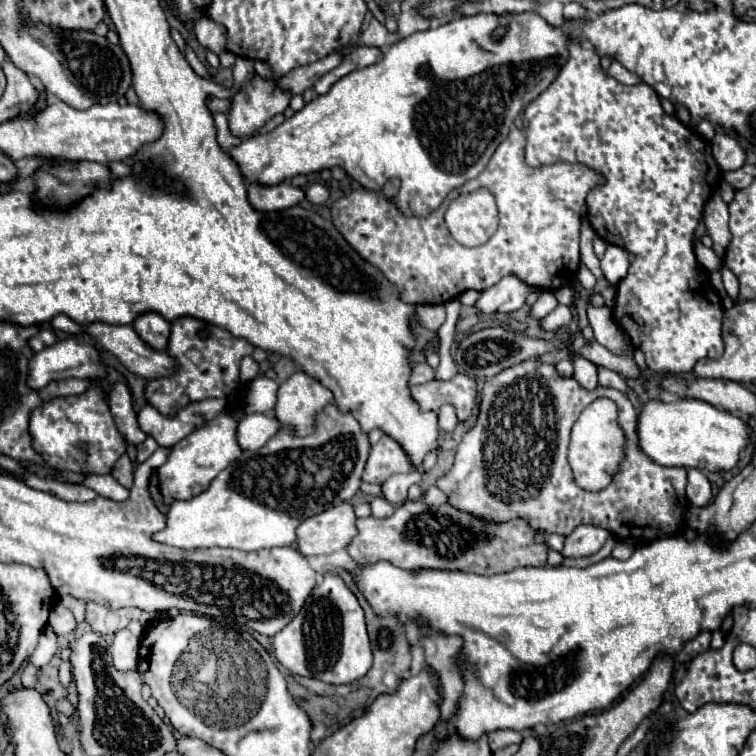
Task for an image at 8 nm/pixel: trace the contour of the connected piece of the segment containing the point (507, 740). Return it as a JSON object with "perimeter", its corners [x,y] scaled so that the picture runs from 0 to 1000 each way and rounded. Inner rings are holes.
{"perimeter":[[[668,964],[668,967],[652,967],[647,972],[647,988],[649,988],[649,993],[657,993],[657,991],[665,991],[665,988],[679,985],[679,983],[687,985],[689,978],[692,978],[692,972],[687,967],[673,967],[673,964]]]}

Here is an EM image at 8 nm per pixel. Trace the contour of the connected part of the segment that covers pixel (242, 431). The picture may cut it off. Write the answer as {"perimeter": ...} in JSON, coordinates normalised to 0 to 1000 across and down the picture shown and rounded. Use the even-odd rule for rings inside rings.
{"perimeter":[[[348,546],[327,549],[316,560],[316,570],[313,570],[316,591],[332,594],[332,597],[340,594],[340,591],[348,591],[369,567],[372,567],[372,562],[364,552],[356,552],[356,549],[348,549]]]}

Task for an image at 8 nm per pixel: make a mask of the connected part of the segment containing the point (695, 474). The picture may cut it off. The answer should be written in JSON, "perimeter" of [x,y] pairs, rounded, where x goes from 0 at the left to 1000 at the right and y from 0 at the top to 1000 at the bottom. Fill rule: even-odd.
{"perimeter":[[[909,620],[909,660],[922,671],[933,671],[940,657],[943,652],[935,631],[925,620]]]}

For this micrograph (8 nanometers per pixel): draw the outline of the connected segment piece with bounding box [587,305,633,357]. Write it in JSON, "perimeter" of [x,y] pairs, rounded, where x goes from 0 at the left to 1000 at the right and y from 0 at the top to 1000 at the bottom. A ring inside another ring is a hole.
{"perimeter":[[[776,403],[776,419],[779,419],[779,430],[784,433],[790,454],[795,454],[806,464],[811,464],[816,470],[824,470],[824,472],[835,472],[837,470],[832,464],[829,451],[824,448],[821,433],[816,433],[816,425],[811,422],[811,414],[808,414],[806,406]]]}

